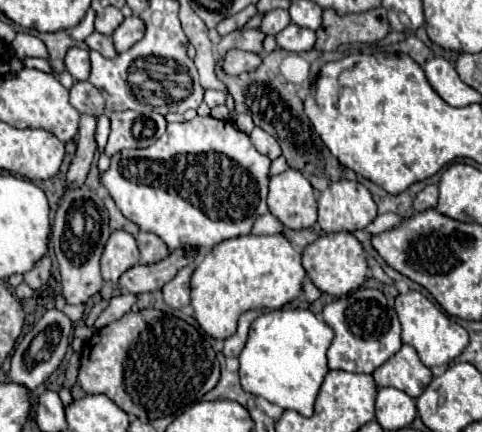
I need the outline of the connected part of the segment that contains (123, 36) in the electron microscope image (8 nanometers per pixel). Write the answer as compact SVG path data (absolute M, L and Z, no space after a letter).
M126 17L120 27L112 33L112 41L118 53L128 51L134 43L144 37L144 23L138 17Z

